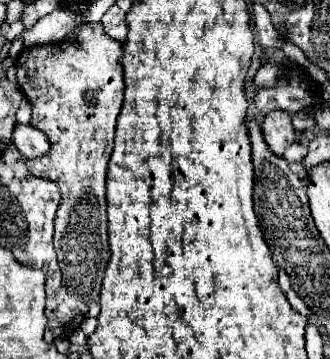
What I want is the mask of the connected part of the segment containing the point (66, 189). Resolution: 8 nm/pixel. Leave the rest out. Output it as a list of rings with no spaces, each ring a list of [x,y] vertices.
[[[81,22],[75,26],[73,34],[75,40],[29,48],[29,52],[37,52],[41,72],[17,72],[17,82],[33,106],[30,123],[37,126],[35,122],[51,120],[51,124],[37,126],[47,134],[51,148],[45,156],[27,160],[27,170],[33,176],[57,182],[61,190],[53,246],[63,272],[63,286],[67,286],[71,296],[83,302],[95,302],[99,300],[103,272],[111,256],[109,244],[103,242],[107,238],[105,178],[113,152],[113,128],[125,90],[119,62],[123,42],[105,36],[101,22]]]

